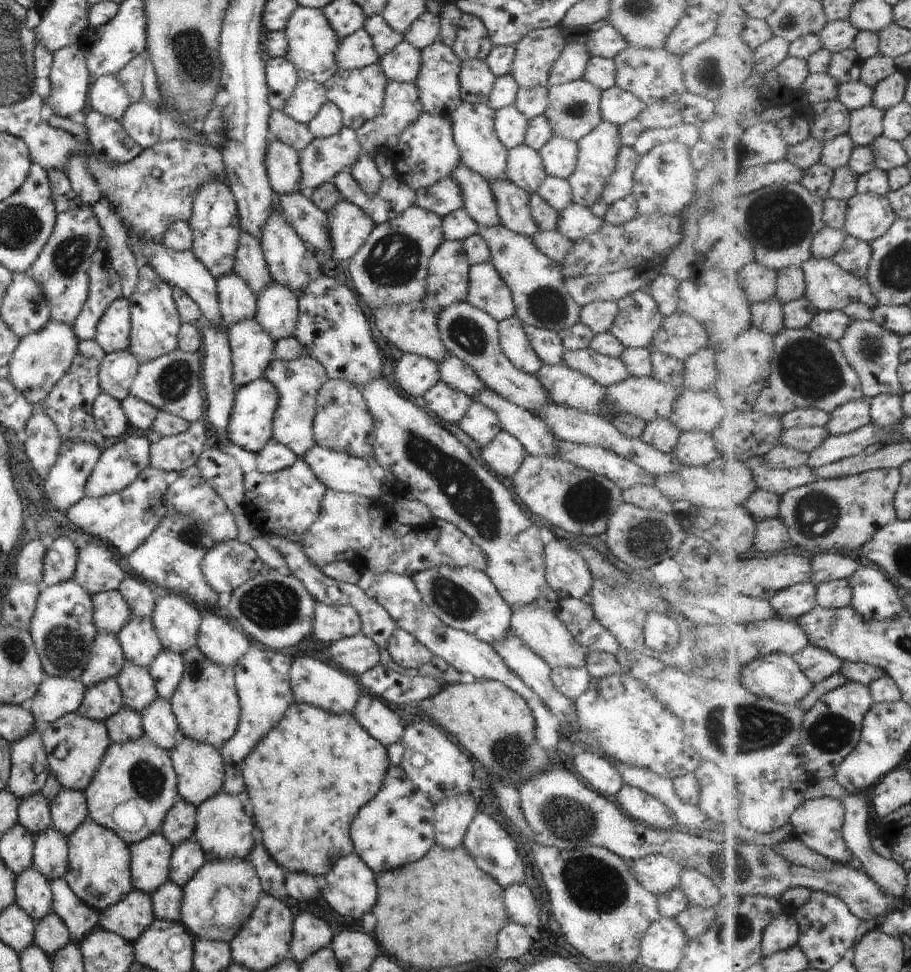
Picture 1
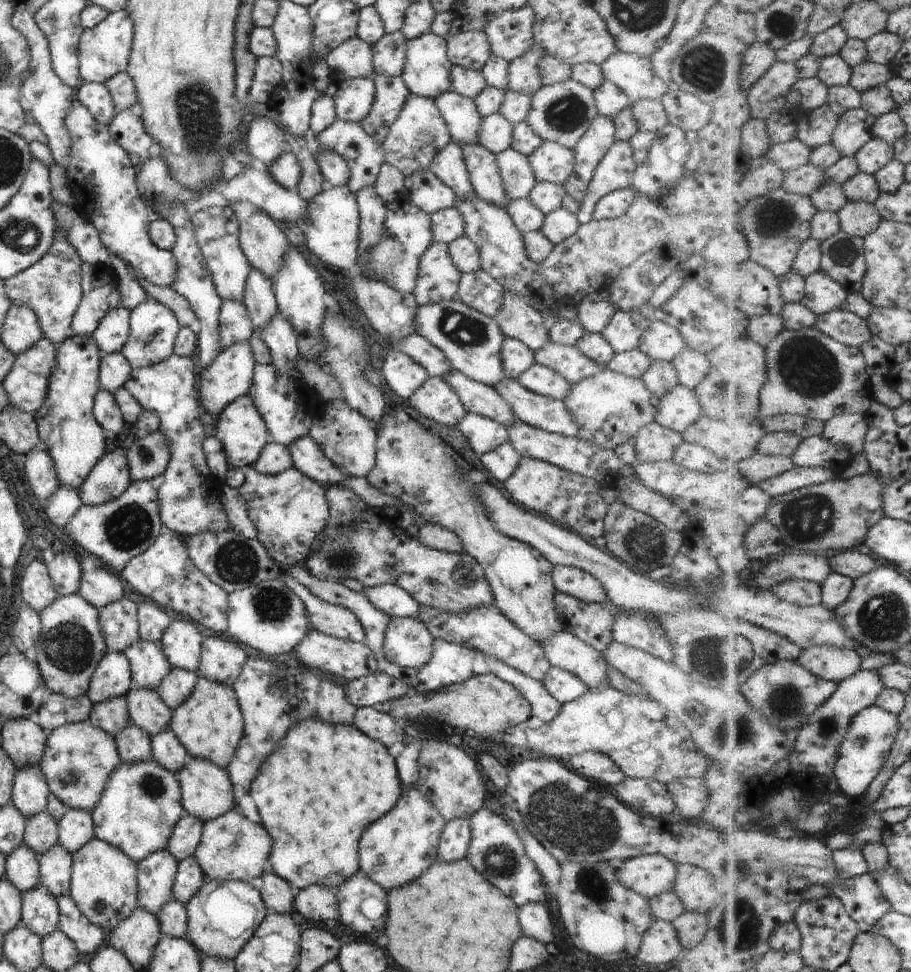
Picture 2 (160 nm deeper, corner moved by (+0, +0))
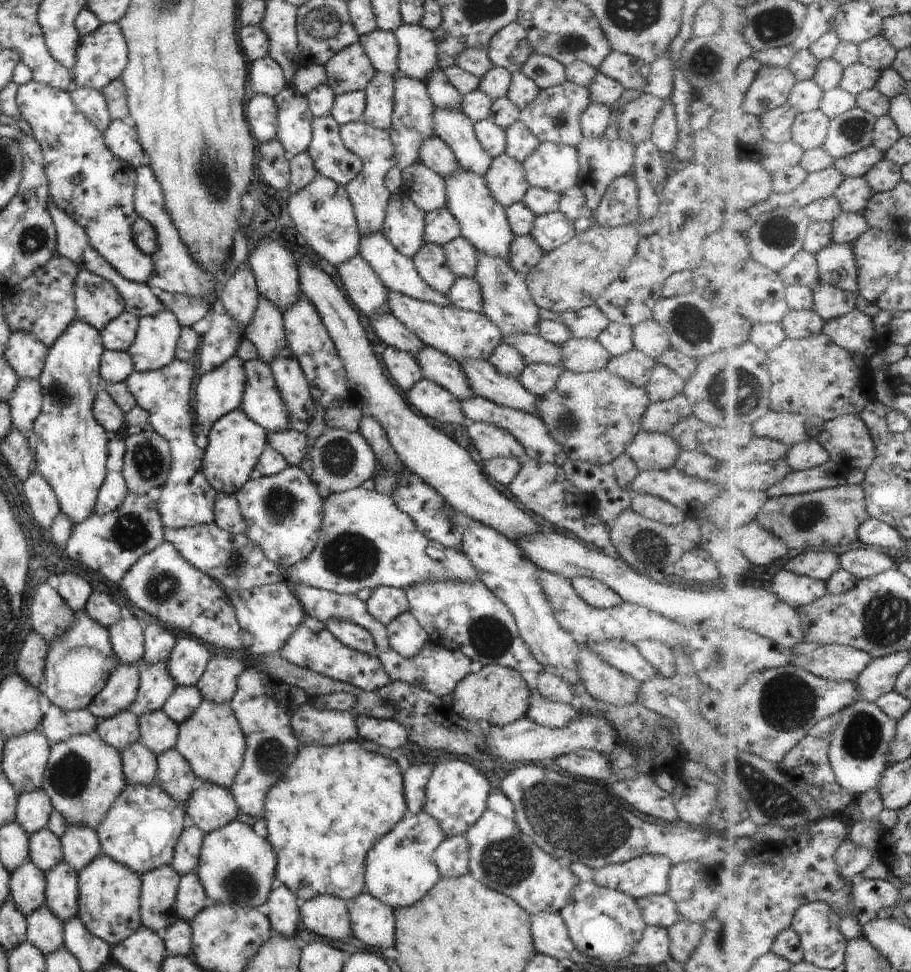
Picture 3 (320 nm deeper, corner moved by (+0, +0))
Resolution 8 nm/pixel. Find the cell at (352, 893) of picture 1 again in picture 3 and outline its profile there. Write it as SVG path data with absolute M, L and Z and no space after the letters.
M363 891L348 903L350 934L365 946L387 950L393 946L393 914L376 898Z

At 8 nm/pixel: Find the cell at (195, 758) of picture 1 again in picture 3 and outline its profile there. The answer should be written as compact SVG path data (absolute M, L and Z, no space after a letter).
M205 782L191 792L184 806L193 826L203 835L235 821L237 809L227 789Z

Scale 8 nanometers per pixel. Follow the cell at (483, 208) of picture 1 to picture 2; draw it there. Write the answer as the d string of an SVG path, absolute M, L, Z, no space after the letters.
M452 140L435 152L428 171L442 180L460 199L475 196L460 148Z

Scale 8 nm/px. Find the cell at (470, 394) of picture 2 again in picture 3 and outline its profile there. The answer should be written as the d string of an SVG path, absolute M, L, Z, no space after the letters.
M423 345L411 356L421 368L423 379L429 379L431 382L442 386L458 402L473 395L457 361L429 345Z

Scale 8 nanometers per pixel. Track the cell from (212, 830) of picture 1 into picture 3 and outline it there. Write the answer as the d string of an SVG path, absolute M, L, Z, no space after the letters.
M235 820L204 835L195 869L211 902L257 908L269 896L275 865L276 856L267 840L259 838L247 824Z

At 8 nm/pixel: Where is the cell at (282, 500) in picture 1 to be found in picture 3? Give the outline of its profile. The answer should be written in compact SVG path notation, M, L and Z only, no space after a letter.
M288 466L268 477L253 474L233 498L246 526L243 535L281 570L303 560L315 546L322 519L322 498L308 475L298 467Z

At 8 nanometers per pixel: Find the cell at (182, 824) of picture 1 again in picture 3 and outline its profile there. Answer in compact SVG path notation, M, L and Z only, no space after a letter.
M195 826L187 827L179 834L169 865L180 877L196 868L203 837Z

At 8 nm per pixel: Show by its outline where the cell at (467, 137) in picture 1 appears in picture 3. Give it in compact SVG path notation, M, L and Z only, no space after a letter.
M433 67L424 78L424 83L435 107L456 108L460 110L462 96L447 80L445 73L439 67Z

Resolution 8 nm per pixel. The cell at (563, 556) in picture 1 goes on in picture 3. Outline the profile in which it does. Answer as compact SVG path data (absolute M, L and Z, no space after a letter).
M575 577L570 579L570 583L575 594L593 608L606 609L622 603L616 592L607 588L598 580L587 577Z

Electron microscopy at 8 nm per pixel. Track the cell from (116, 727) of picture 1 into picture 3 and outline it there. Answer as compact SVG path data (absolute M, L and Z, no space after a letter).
M139 741L127 745L120 754L121 770L127 785L155 782L156 756Z

